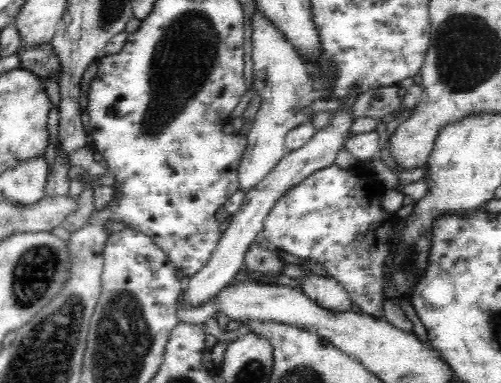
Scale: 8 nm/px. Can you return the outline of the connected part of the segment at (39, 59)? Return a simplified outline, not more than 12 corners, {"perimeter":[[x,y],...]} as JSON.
{"perimeter":[[52,43],[22,46],[19,68],[46,82],[60,80],[62,67]]}

